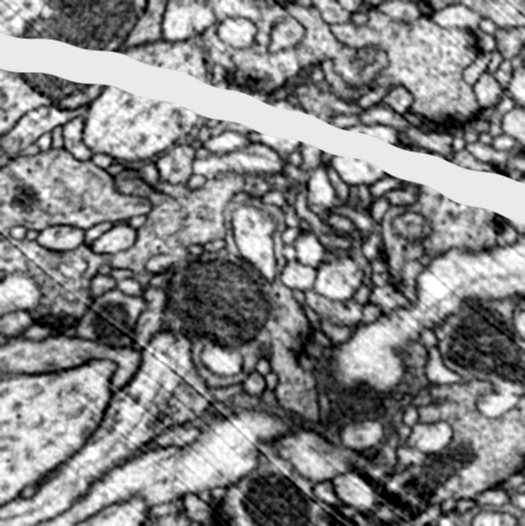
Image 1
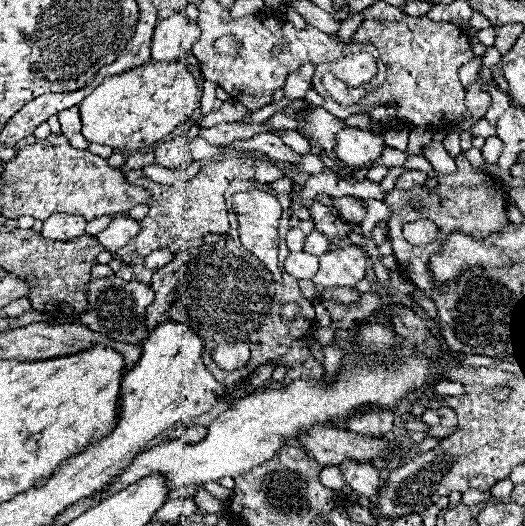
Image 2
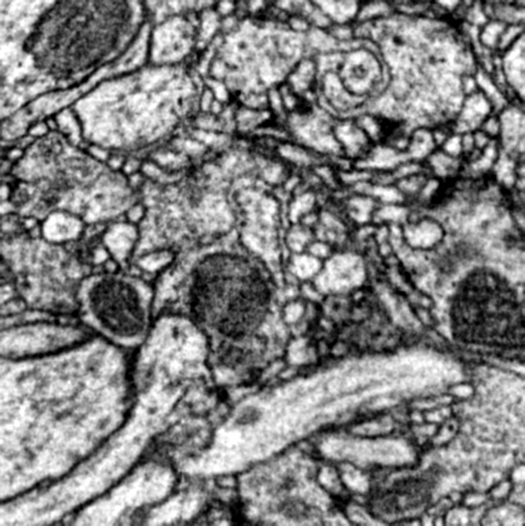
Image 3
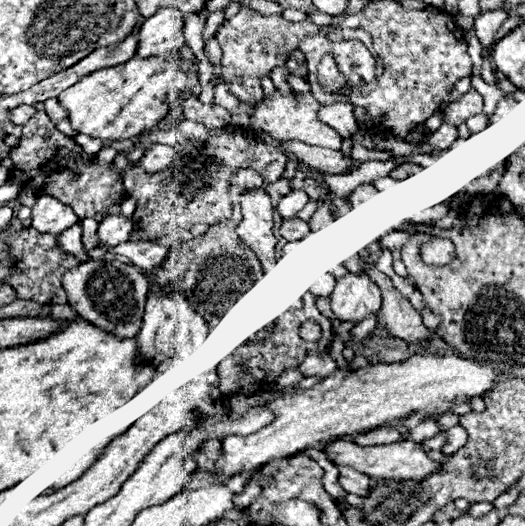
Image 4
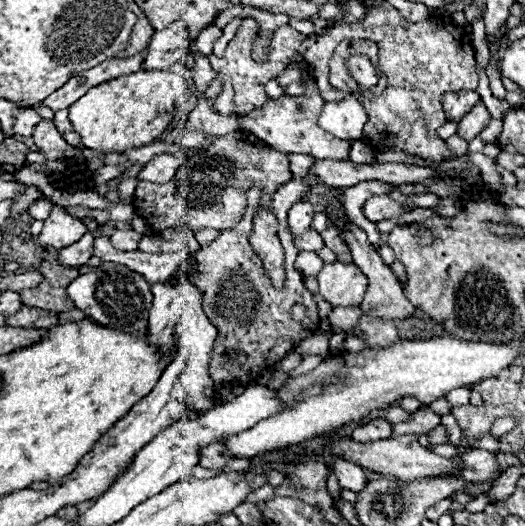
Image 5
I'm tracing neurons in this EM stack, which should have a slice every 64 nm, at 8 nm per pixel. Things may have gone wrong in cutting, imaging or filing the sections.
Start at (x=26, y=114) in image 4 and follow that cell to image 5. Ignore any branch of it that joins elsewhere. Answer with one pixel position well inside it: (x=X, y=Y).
(x=25, y=124)

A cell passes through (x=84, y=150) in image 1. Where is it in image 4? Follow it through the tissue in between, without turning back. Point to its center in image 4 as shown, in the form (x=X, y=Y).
(x=61, y=118)

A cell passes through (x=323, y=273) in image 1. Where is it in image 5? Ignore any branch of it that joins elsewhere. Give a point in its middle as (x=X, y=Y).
(x=342, y=285)

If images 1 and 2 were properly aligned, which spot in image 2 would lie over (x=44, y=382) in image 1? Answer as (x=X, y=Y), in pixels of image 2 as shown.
(x=51, y=370)

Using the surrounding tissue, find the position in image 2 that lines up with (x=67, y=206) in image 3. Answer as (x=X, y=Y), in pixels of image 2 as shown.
(x=67, y=206)

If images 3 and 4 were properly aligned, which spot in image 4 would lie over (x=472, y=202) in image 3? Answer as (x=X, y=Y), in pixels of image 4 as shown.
(x=484, y=218)

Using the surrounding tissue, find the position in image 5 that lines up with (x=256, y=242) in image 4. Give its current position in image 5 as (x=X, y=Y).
(x=264, y=252)

